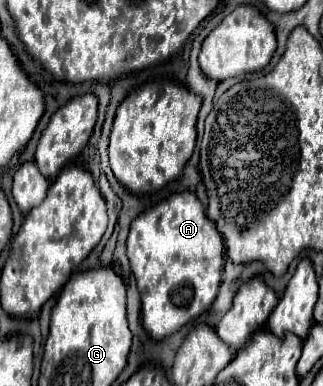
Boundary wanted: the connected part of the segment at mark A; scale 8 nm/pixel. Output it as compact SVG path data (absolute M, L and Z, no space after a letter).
M182 191L170 195L132 221L128 235L128 259L142 297L142 325L154 341L162 341L164 337L174 335L188 321L210 309L222 283L224 241L216 225L206 217L200 199L192 191Z

